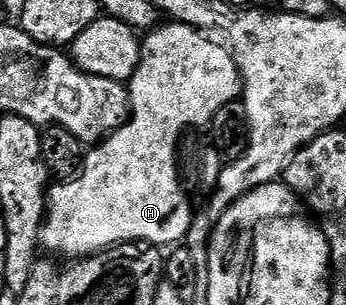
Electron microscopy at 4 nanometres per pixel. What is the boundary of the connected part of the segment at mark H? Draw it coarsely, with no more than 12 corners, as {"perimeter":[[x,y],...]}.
{"perimeter":[[165,22],[129,121],[48,189],[40,247],[184,241],[177,157],[242,95],[228,47]]}

